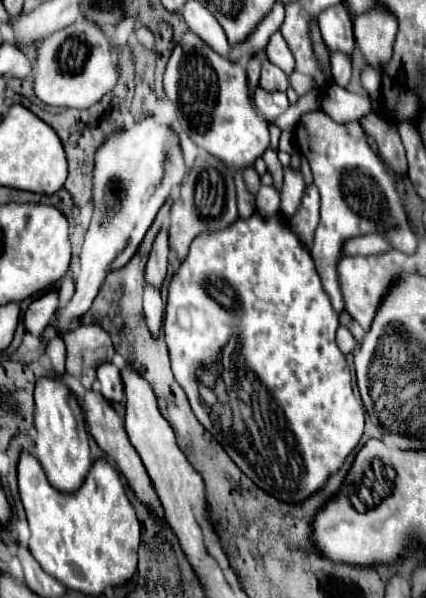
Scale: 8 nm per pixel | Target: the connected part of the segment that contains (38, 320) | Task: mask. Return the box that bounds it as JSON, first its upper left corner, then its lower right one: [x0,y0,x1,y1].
[24,292,58,336]

